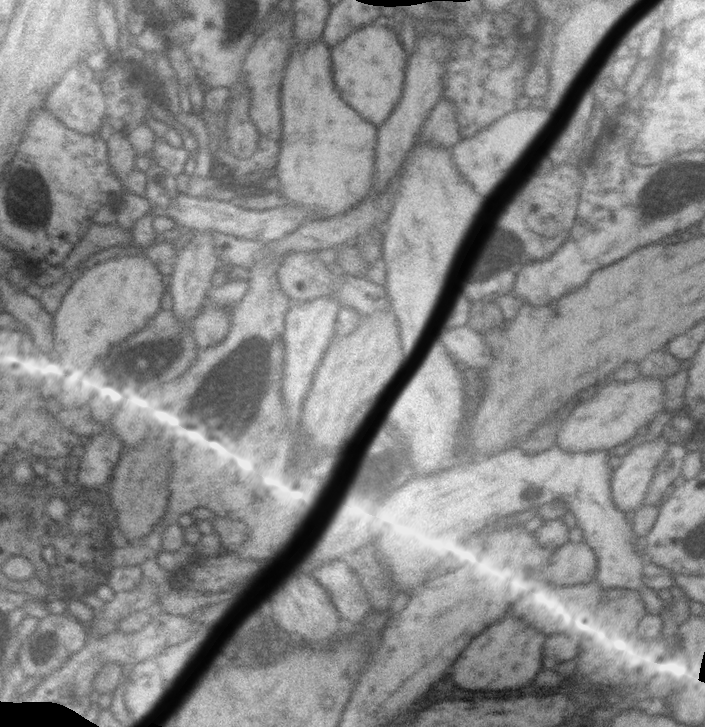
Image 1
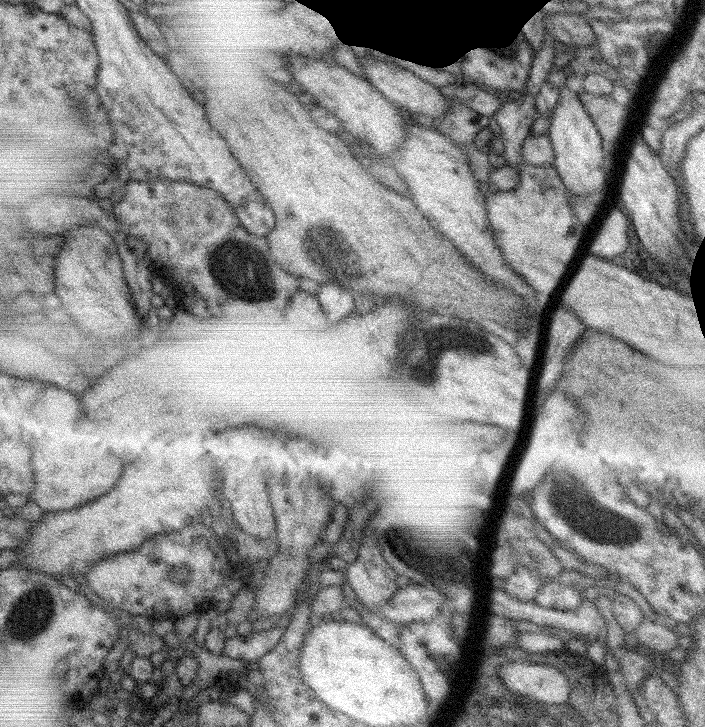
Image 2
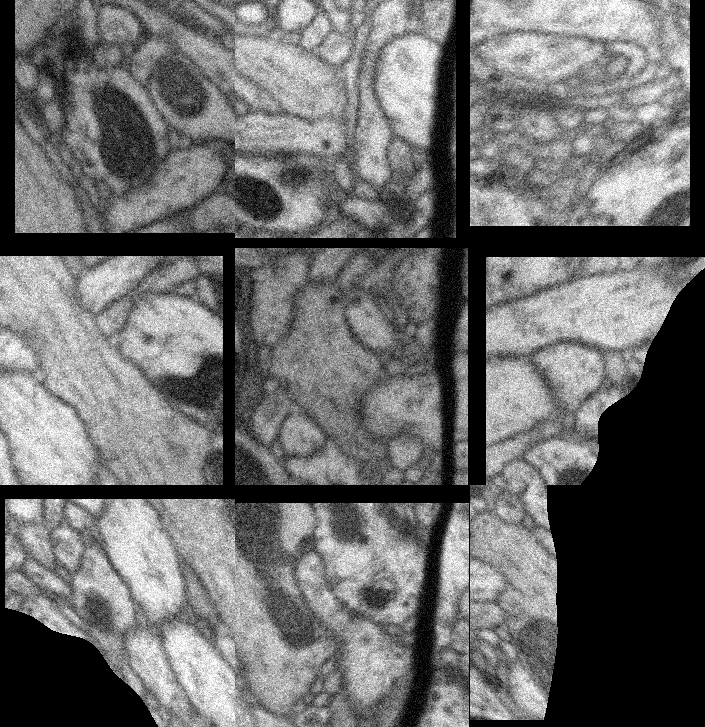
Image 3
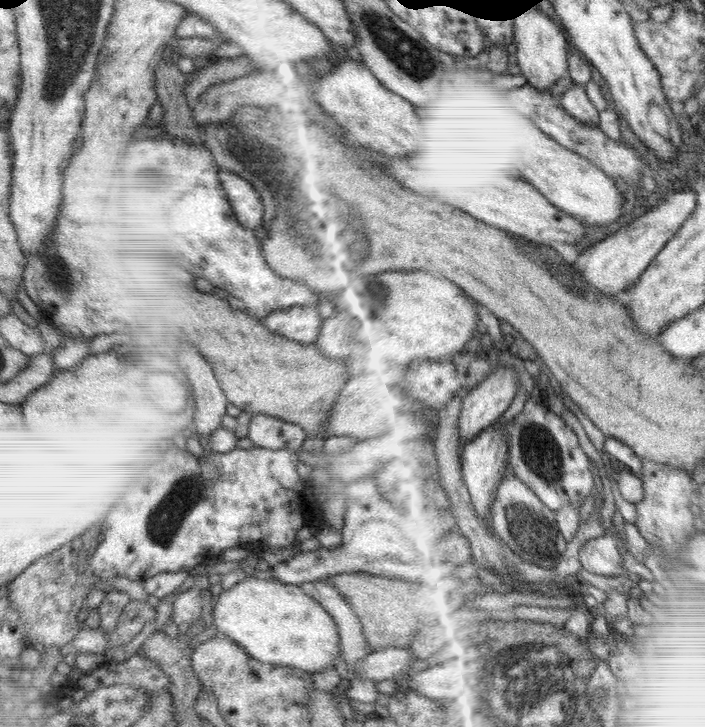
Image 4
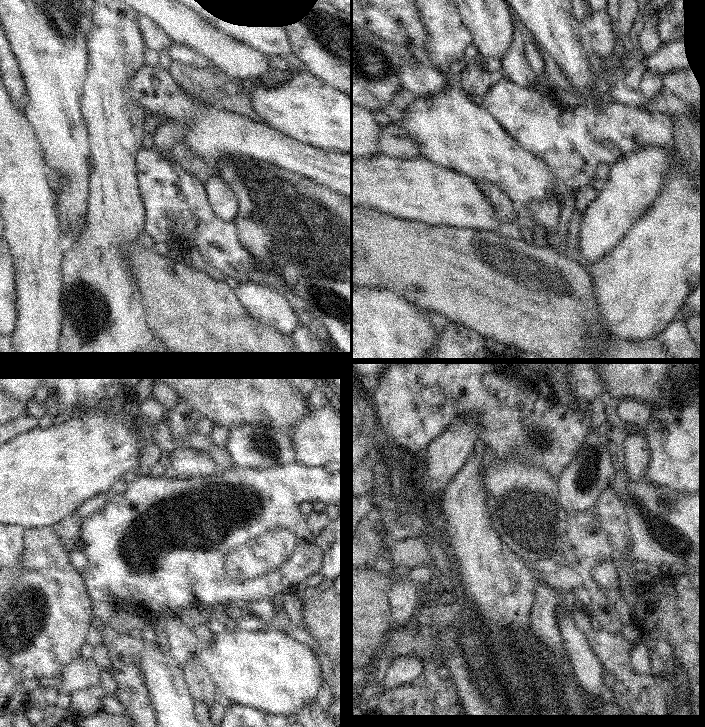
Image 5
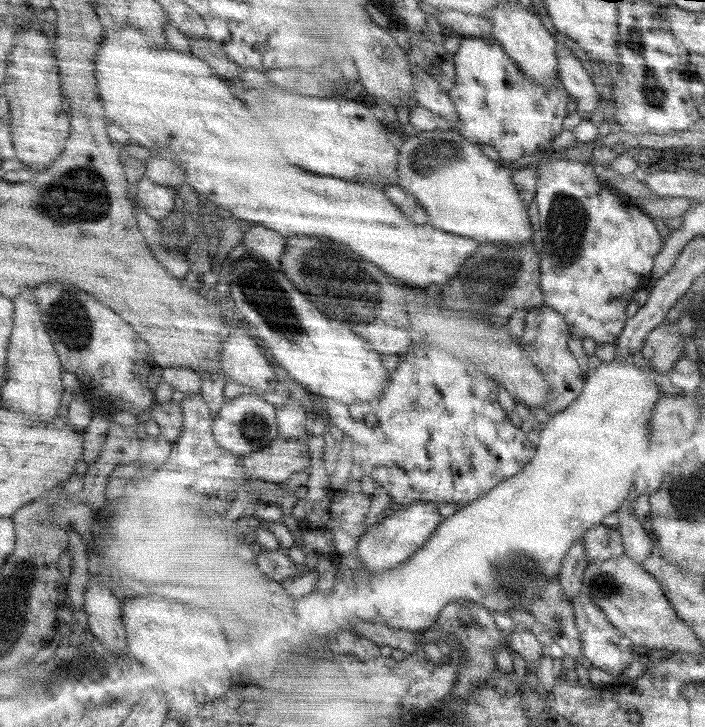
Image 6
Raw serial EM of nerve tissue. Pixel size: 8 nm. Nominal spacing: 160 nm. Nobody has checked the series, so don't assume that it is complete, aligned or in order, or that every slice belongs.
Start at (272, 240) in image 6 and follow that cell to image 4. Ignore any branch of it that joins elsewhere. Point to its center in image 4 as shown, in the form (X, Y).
(248, 200)

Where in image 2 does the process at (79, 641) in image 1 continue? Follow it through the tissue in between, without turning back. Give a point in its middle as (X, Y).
(663, 701)

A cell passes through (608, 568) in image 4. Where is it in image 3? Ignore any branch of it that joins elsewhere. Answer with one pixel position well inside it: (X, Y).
(118, 26)

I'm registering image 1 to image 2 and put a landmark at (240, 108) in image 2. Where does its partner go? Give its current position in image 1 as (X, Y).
(651, 283)

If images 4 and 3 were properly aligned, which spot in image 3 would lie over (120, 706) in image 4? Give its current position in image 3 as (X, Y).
(574, 55)

